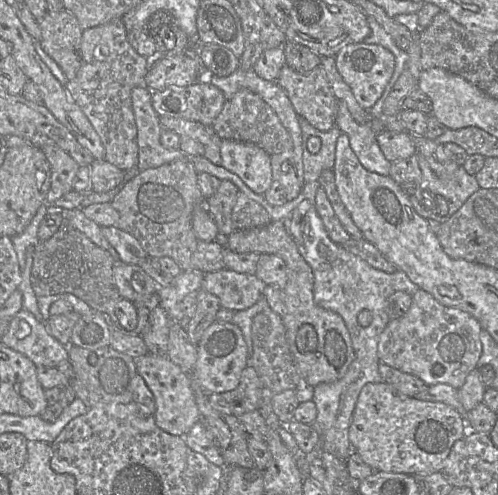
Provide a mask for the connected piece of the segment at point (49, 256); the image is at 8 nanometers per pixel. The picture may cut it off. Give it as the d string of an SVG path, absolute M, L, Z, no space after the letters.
M66 220L55 234L34 246L30 281L36 297L72 294L94 312L112 315L121 296L113 277L114 258Z

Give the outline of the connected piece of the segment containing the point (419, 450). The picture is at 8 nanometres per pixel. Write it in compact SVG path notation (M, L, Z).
M386 382L380 383L368 383L360 391L356 407L352 416L352 421L349 427L349 441L352 446L352 452L357 453L360 458L370 466L375 472L392 472L392 473L402 473L412 476L427 476L436 472L442 472L445 461L451 451L454 443L465 436L468 432L467 423L464 421L462 416L457 412L456 409L445 404L443 402L425 401L412 396L405 396L399 393L393 386Z

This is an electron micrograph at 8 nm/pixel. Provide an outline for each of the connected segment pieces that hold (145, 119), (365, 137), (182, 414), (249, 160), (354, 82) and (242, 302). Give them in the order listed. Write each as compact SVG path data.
M145 85L137 86L131 91L131 100L137 126L138 171L188 158L179 148L168 149L161 144L162 126L152 105L152 91Z
M339 100L335 126L348 136L352 151L367 171L389 176L391 162L383 156L376 141L377 134L370 126L357 123L346 104Z
M146 354L135 360L137 373L152 392L155 402L155 424L163 431L184 437L191 427L199 422L199 410L194 394L194 380L167 356Z
M222 139L221 166L236 174L256 194L263 195L271 186L271 155L258 146Z
M355 43L343 47L335 56L335 61L340 76L351 89L358 104L363 109L370 110L382 96L393 75L395 61L391 52L380 45Z
M224 268L205 273L201 289L216 296L221 308L235 312L253 306L263 296L265 286L255 274Z

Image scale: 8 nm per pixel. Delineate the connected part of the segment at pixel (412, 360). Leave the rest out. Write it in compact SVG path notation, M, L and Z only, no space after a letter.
M419 288L412 295L409 310L400 318L389 320L378 341L378 357L384 363L421 379L427 386L448 384L459 390L469 373L477 368L482 354L480 323L470 314L440 304Z

